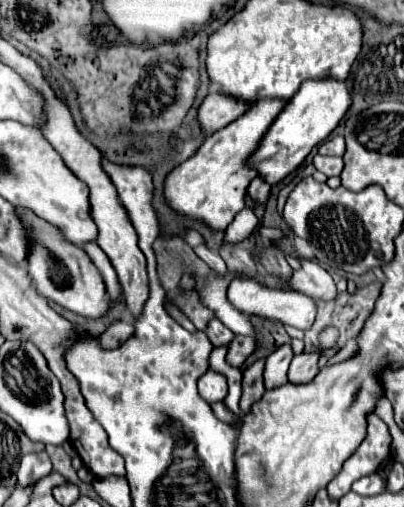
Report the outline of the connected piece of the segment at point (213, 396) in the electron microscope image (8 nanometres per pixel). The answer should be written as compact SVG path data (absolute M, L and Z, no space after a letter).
M209 369L205 375L199 377L199 395L207 403L223 401L227 397L227 379L225 375Z

